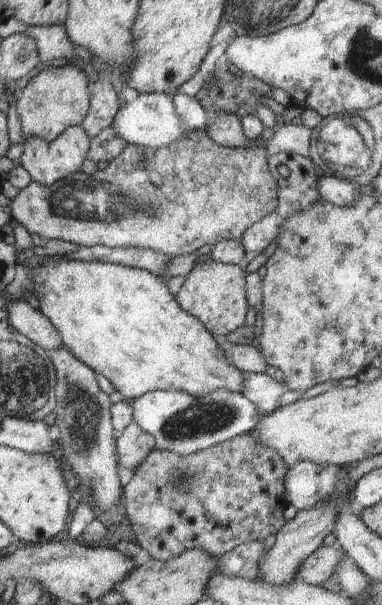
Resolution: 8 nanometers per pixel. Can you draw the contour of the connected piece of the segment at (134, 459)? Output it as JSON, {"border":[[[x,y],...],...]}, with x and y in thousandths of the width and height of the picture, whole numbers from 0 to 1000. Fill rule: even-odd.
{"border":[[[348,694],[325,709],[304,729],[309,764],[332,775],[356,779],[356,772],[406,742],[403,722],[393,722],[366,702]]]}

